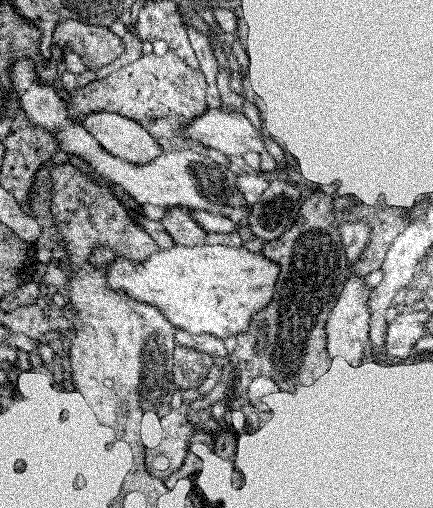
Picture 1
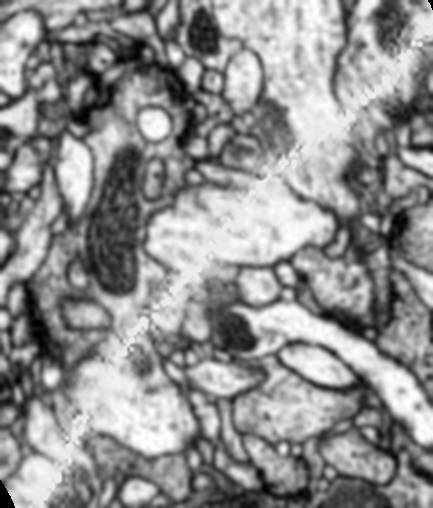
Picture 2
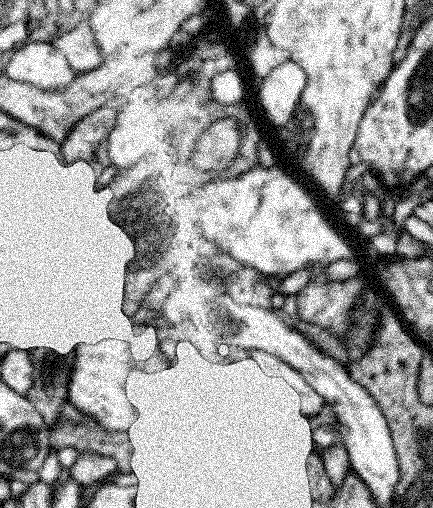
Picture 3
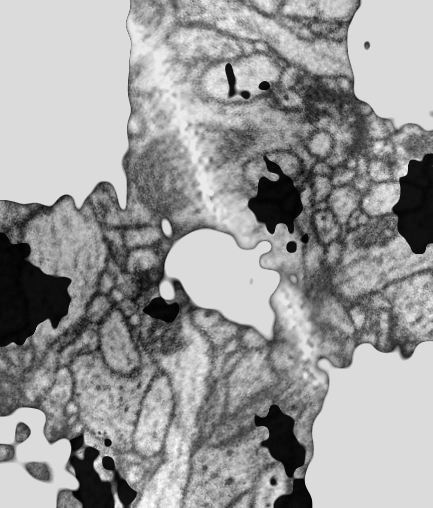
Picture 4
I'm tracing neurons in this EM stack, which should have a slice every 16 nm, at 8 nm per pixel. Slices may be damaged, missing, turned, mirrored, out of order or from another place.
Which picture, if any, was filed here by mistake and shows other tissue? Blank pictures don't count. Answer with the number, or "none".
none

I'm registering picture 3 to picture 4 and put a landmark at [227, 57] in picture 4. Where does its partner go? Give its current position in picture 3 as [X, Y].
[110, 127]

